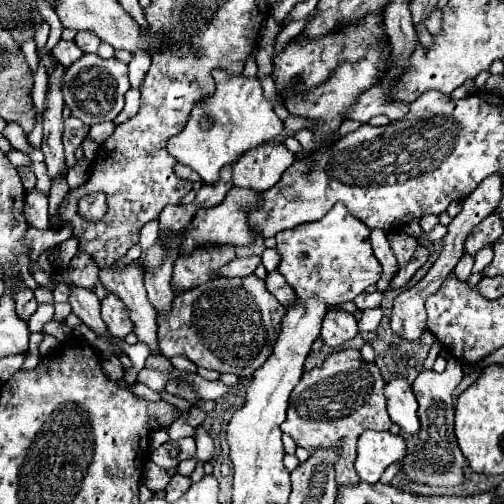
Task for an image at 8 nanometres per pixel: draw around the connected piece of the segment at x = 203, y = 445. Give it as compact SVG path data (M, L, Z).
M195 426L195 442L197 442L197 460L207 462L213 456L215 444L211 434L203 426Z

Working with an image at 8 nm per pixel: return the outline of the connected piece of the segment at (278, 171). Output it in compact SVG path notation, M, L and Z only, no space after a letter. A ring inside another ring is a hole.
M263 142L247 150L233 164L233 184L265 192L275 186L281 174L297 160L297 156L279 142Z

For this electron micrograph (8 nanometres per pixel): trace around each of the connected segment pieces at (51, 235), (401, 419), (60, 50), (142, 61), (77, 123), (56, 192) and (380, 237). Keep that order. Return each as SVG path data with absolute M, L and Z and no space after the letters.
M67 222L59 231L55 230L35 230L31 228L29 234L27 234L27 242L29 242L29 248L33 250L31 254L31 260L37 260L41 252L49 250L51 246L59 246L60 243L69 239L72 235L72 227L69 222Z
M393 378L385 386L385 398L387 398L387 410L395 424L401 426L401 432L405 436L419 434L419 416L417 416L417 400L413 396L413 390L407 380Z
M61 40L53 50L53 56L63 64L63 66L69 66L73 64L77 58L81 58L81 50L77 48L77 44L73 40Z
M145 52L133 54L133 60L129 62L129 82L131 82L131 86L139 88L141 78L149 70L149 64L151 64L151 56L149 54L145 54Z
M69 116L67 120L65 120L65 130L63 130L63 146L65 146L65 158L67 158L67 166L69 168L73 168L75 164L77 164L77 160L75 160L75 150L77 150L77 146L83 142L83 138L89 134L89 128L81 122L81 120L77 120L77 118L73 118L73 116Z
M66 177L57 178L52 182L52 186L49 193L49 216L50 223L53 226L53 229L57 229L60 225L60 219L58 218L58 209L60 203L62 202L64 196L69 191L69 186L66 181Z
M379 228L371 230L371 246L373 246L373 252L375 252L377 260L381 262L381 268L383 268L381 282L377 282L377 290L383 292L383 290L389 288L389 282L391 282L391 278L397 272L397 260L395 260L393 250L389 248L385 230L379 230Z

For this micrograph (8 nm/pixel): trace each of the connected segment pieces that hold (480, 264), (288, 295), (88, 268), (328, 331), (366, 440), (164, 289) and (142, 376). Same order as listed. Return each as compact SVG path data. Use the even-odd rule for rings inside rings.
M491 245L483 247L474 257L475 262L472 268L472 273L482 271L485 268L485 266L487 266L491 262L493 256L494 254Z
M277 270L267 274L265 284L267 284L269 292L271 292L271 294L273 294L285 308L289 308L289 306L295 304L295 300L297 300L295 292L293 292L291 286L285 282L285 278L281 278L281 274L277 274Z
M77 250L77 254L71 258L71 262L69 262L69 268L67 268L67 272L69 272L69 280L73 282L73 284L77 284L77 286L83 286L83 288L93 288L93 292L98 296L99 301L101 301L106 295L107 290L99 282L99 278L97 278L97 272L99 272L99 266L95 266L97 262L87 254L87 252L81 252L81 250Z
M343 310L327 312L327 316L323 320L323 328L321 328L321 338L327 346L339 348L347 340L355 338L357 334L359 334L359 330L357 330L357 320L353 318L353 314L343 312Z
M365 430L359 436L355 470L361 480L377 482L385 468L405 456L405 440L389 432Z
M169 258L169 262L165 262L165 266L161 266L161 270L157 270L157 274L145 274L145 288L147 288L147 298L149 302L155 306L155 310L159 314L169 312L171 304L173 304L173 290L169 286L171 282L171 274L173 274L173 258Z
M143 368L139 372L139 376L137 376L137 382L147 384L155 392L163 390L165 384L167 384L167 380L169 380L169 374L163 374L163 372L157 372L157 370L149 370L149 368Z

